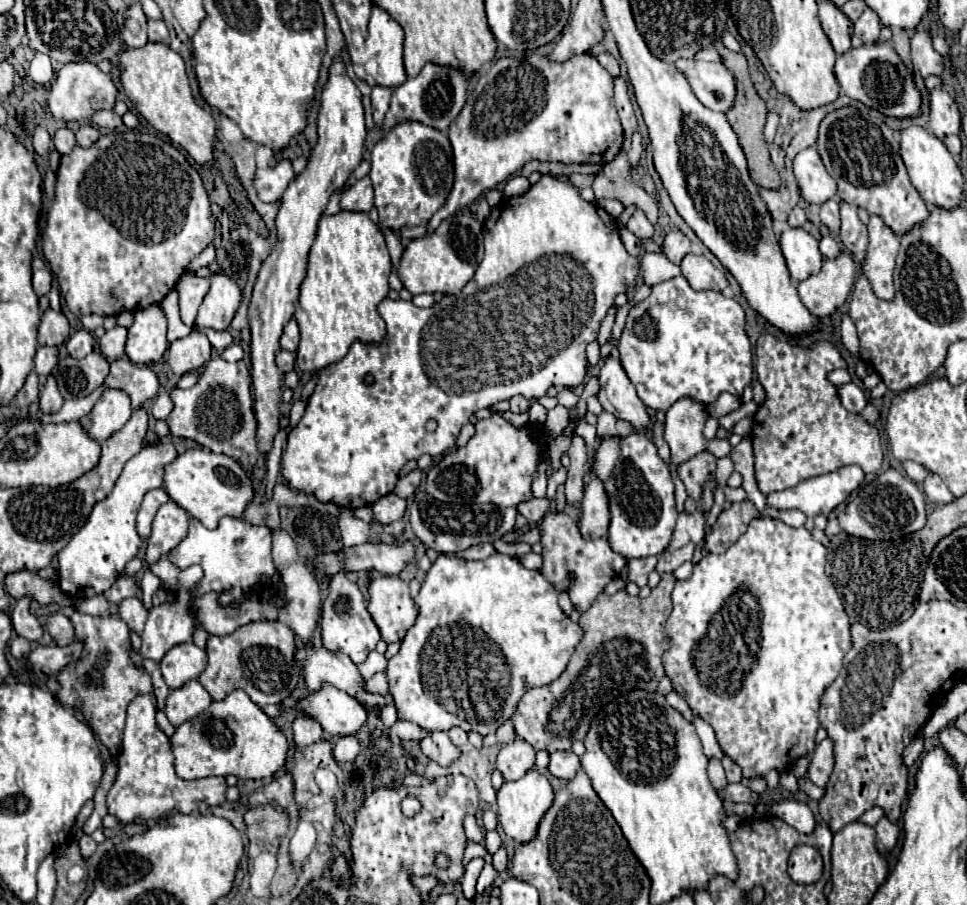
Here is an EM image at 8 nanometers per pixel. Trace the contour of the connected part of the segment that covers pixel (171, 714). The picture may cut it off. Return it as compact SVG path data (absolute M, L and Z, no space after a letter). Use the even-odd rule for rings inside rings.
M189 681L179 689L171 689L165 699L165 715L177 727L181 721L193 719L201 709L207 709L211 703L211 695L199 681Z

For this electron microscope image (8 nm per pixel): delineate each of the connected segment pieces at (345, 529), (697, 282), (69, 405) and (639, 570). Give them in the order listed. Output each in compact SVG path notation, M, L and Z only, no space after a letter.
M343 509L339 515L339 529L343 535L343 545L353 547L353 545L363 545L369 539L369 523L357 519L351 515L351 511Z
M685 255L681 261L681 273L695 291L723 291L727 287L725 273L703 255Z
M104 385L97 388L93 393L83 399L70 399L65 401L64 405L57 413L38 415L40 422L47 424L80 420L91 411L97 399L101 397L103 389L105 389Z
M643 557L643 559L629 559L629 579L639 587L647 585L647 575L657 565L657 557Z

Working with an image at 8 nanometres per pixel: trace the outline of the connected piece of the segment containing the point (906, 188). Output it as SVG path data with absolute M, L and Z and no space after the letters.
M849 105L825 115L819 125L817 149L825 169L837 181L835 199L849 201L855 207L865 207L871 215L879 215L897 235L903 235L913 225L925 221L925 217L929 217L929 209L909 181L897 141L899 131L889 129L879 111Z

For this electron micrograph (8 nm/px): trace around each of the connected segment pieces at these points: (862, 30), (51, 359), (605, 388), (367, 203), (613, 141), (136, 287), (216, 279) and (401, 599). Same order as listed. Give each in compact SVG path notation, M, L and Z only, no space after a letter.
M865 9L865 11L861 13L861 17L853 23L853 33L855 33L865 45L877 43L877 39L879 39L879 29L881 29L881 21L879 21L877 13L873 13L871 9Z
M49 345L39 347L37 355L35 355L35 373L37 375L49 375L51 369L57 365L57 359L59 359L57 347L49 347Z
M617 353L605 357L599 373L599 383L601 391L597 397L605 411L613 413L615 417L625 417L625 421L633 421L635 431L649 427L651 417L647 415L647 407L639 399Z
M363 177L353 187L347 187L347 191L341 197L341 209L369 211L371 207L373 207L373 185L369 177Z
M531 53L531 55L523 57L523 59L509 59L509 57L507 57L507 59L499 59L499 61L491 63L489 69L487 69L487 73L485 73L485 75L483 75L483 73L479 75L477 85L475 85L473 91L469 93L469 97L467 97L467 101L465 101L461 113L459 113L459 115L455 117L455 121L449 125L449 133L447 133L447 135L449 135L449 141L451 141L451 147L453 147L455 181L453 181L453 189L451 189L451 193L449 193L449 197L447 197L449 203L445 201L445 205L443 205L443 207L433 215L433 219L429 221L429 233L431 233L433 229L437 229L439 223L441 223L447 215L455 213L459 207L465 207L465 205L473 203L475 199L479 199L481 195L485 195L485 191L495 189L497 183L507 181L511 175L519 173L519 169L521 169L527 161L537 159L537 161L557 161L557 163L601 163L601 165L613 161L615 155L621 151L621 145L623 145L623 127L621 127L621 123L619 123L617 109L615 109L613 81L615 81L615 79L599 65L599 61L597 61L595 57L589 57L587 53L577 55L577 57L573 57L573 59L569 59L569 61L561 63L561 65L553 65L547 57L539 57L539 55L535 55L535 53Z
M129 129L123 133L111 133L111 135L103 135L99 137L97 143L93 143L91 147L79 147L75 145L71 153L61 155L61 163L57 169L57 181L55 181L55 199L51 203L51 209L47 211L47 223L45 223L45 231L41 235L41 249L45 259L51 265L51 271L57 275L59 281L59 289L61 289L61 297L65 299L67 307L71 313L75 315L117 315L121 311L137 311L137 309L145 309L145 305L157 305L163 301L163 297L175 287L177 279L181 277L181 273L185 273L185 265L199 255L207 243L213 241L213 233L215 233L215 219L209 207L209 197L207 191L203 187L203 181L199 177L199 173L191 167L191 163L185 159L185 155L175 149L171 143L159 139L157 135L139 131L139 129Z
M223 269L211 273L209 281L211 281L211 289L199 307L199 315L195 323L201 327L225 331L239 307L241 291L237 283L231 279L231 275L227 275Z
M377 577L369 585L369 613L375 619L385 643L399 643L419 615L409 595L409 585L399 577Z

